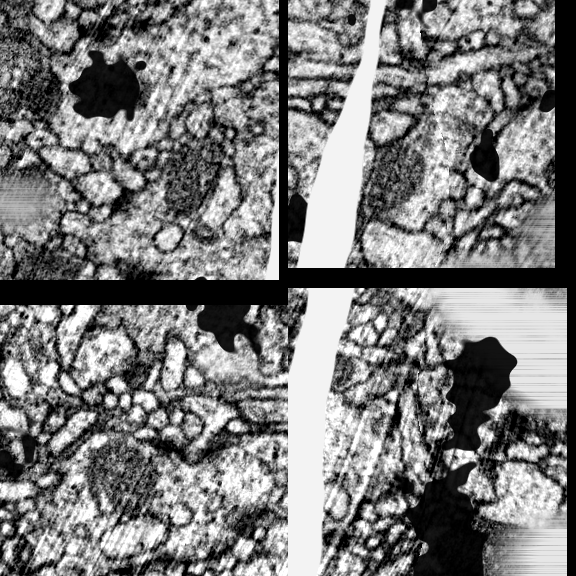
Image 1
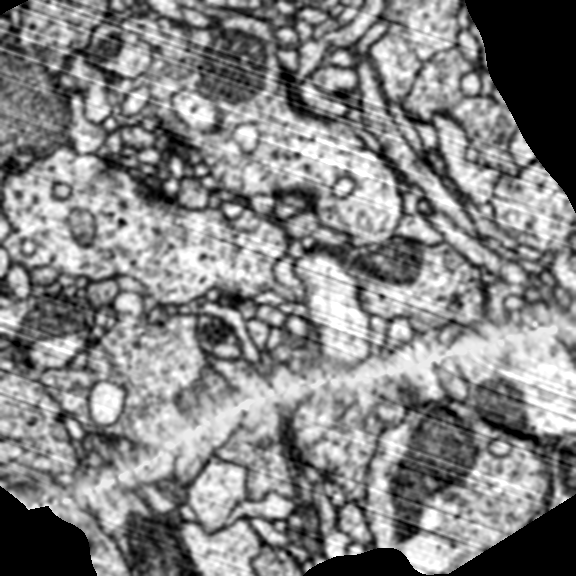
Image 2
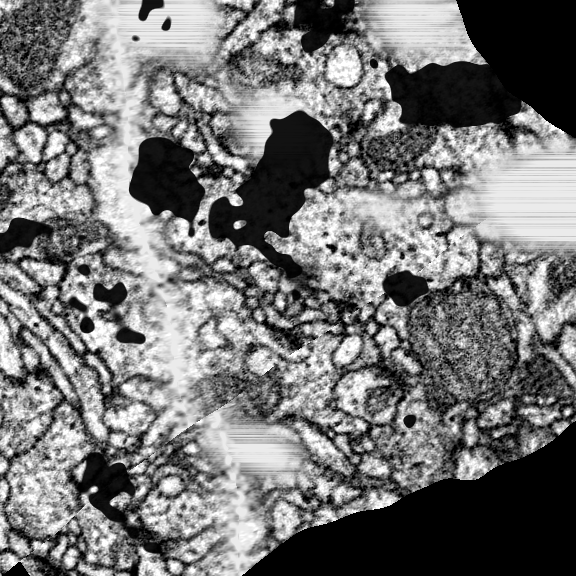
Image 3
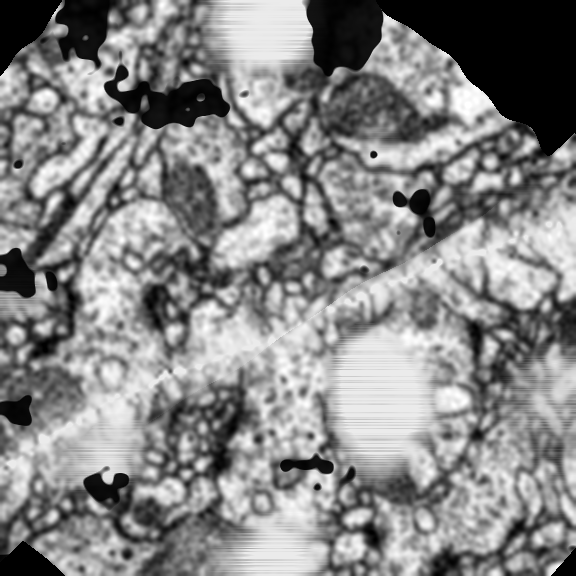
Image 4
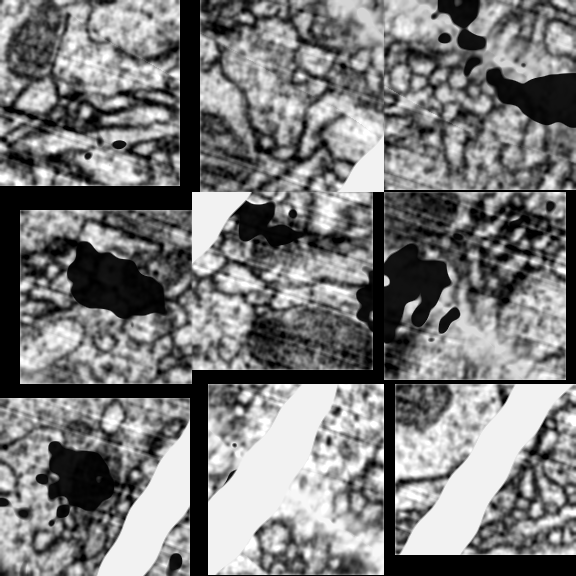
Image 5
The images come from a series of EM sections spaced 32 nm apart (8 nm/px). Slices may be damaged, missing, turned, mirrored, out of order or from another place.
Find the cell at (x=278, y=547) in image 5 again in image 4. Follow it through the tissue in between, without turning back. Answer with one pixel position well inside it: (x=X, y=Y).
(x=228, y=294)

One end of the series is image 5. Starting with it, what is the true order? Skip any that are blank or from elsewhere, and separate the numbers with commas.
5, 1, 4, 2, 3

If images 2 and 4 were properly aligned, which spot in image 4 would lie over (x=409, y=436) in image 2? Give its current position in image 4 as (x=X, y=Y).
(x=362, y=144)

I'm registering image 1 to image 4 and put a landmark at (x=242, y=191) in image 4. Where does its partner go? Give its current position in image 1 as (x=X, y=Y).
(x=430, y=214)

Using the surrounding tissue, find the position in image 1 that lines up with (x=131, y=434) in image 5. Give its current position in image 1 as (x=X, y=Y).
(x=149, y=216)

